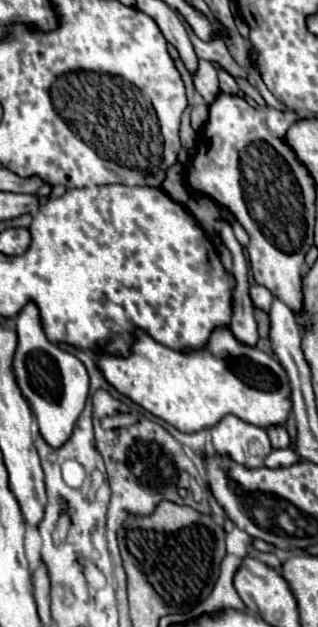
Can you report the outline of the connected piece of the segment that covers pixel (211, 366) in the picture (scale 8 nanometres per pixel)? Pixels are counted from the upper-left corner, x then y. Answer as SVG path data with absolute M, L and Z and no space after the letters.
M216 328L208 346L198 352L174 352L168 346L156 342L142 330L136 330L136 340L132 346L132 354L122 360L108 354L100 354L98 366L104 378L124 396L140 404L144 410L152 412L154 416L166 420L174 428L192 434L204 428L212 428L218 424L226 414L234 414L240 420L254 424L258 428L272 428L272 426L286 426L288 418L292 416L292 388L288 376L280 362L270 358L268 354L260 352L258 348L250 348L240 344L228 328Z

